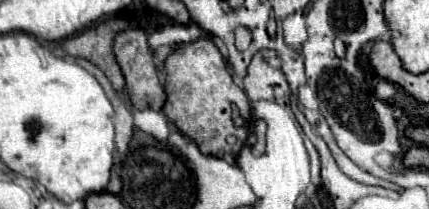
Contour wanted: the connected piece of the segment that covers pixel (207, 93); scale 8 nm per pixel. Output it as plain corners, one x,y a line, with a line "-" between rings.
199,38
189,44
179,44
165,60
165,116
189,136
203,154
217,158
235,158
245,144
245,122
251,120
249,98
233,82
219,48
209,38

